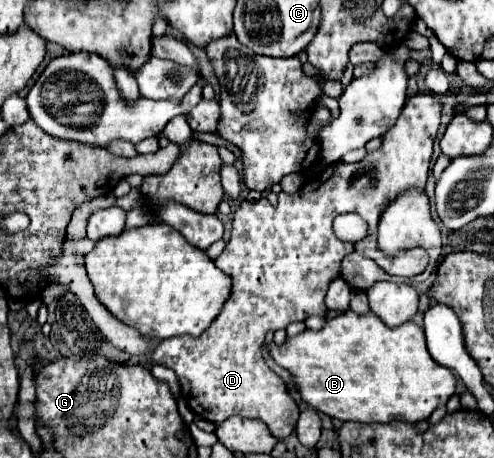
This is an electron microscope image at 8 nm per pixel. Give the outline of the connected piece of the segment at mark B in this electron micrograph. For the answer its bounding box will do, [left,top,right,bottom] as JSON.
[270,309,456,423]

